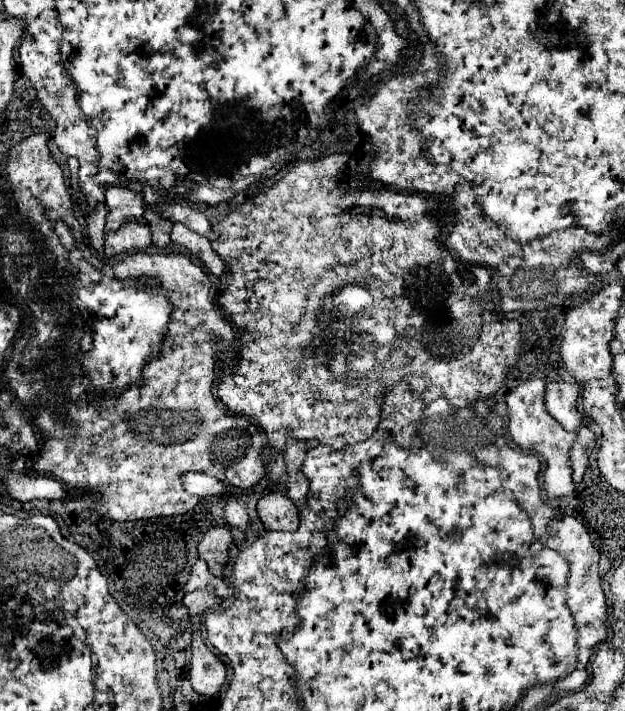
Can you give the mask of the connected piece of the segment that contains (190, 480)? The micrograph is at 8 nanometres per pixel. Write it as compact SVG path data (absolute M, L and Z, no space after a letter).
M201 472L183 474L183 486L185 486L185 490L189 494L199 496L199 498L217 496L217 494L221 494L225 490L225 486L217 478L211 478L211 476L201 474Z

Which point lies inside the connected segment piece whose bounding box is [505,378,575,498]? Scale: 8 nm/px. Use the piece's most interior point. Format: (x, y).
(531, 427)

